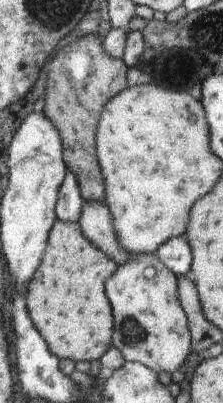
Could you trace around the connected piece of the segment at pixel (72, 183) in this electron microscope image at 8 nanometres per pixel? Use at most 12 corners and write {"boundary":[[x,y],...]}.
{"boundary":[[69,170],[60,186],[56,217],[78,222],[84,198]]}

